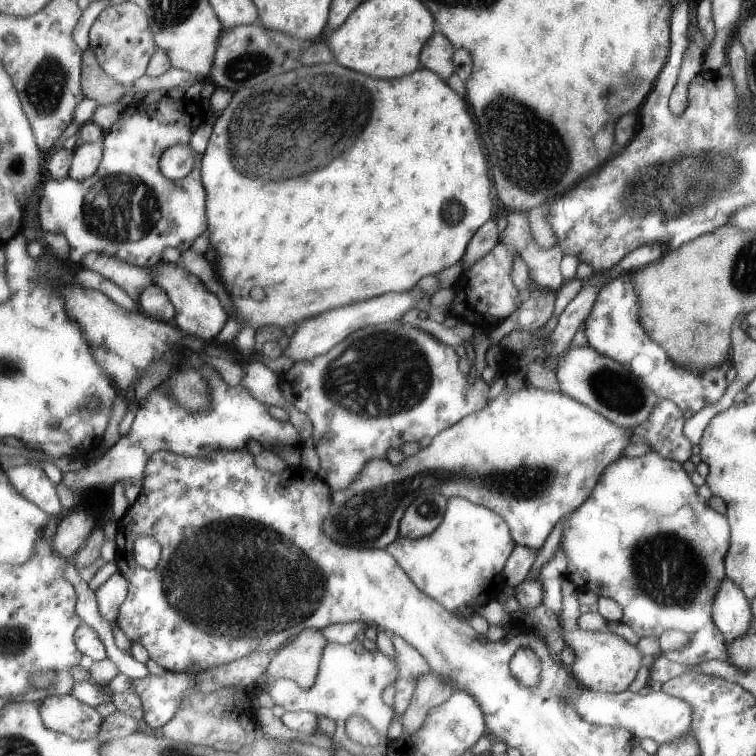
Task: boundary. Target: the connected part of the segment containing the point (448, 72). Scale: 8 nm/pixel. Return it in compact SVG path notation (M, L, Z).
M440 30L428 40L420 54L421 66L438 73L445 81L456 74L457 67L453 63L453 54L457 46Z

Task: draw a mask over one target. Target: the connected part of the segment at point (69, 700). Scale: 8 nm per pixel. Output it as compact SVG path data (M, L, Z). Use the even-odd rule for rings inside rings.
M72 693L46 697L41 704L41 711L51 729L72 735L78 740L98 737L104 728L100 713Z

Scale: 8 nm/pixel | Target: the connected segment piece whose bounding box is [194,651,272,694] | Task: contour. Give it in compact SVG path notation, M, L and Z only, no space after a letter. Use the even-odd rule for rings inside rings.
M254 651L218 668L195 673L195 684L200 692L205 694L229 687L231 684L237 684L245 689L254 685L260 674L267 670L271 659L272 654Z

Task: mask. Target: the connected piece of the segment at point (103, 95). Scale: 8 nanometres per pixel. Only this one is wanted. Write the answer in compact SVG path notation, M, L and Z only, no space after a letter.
M88 47L82 59L82 92L87 98L96 100L98 105L109 105L119 101L130 88L114 80L101 66Z

